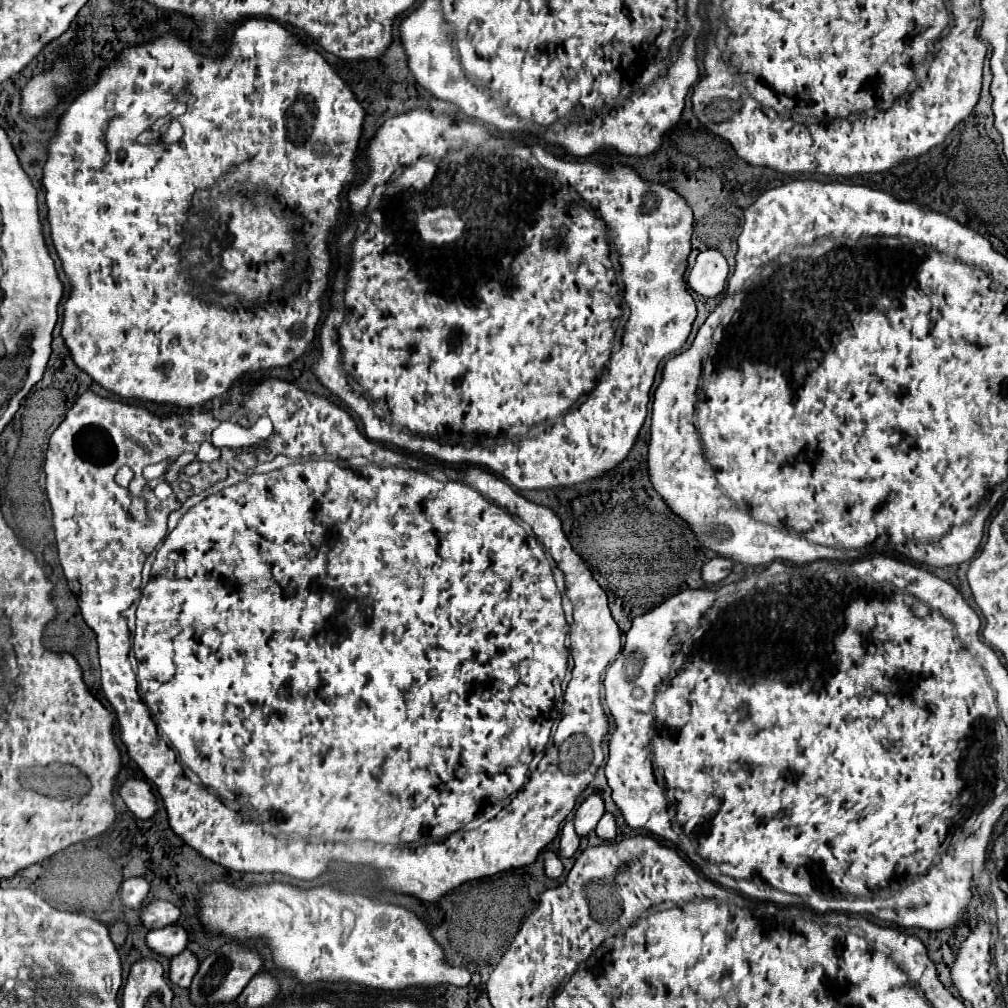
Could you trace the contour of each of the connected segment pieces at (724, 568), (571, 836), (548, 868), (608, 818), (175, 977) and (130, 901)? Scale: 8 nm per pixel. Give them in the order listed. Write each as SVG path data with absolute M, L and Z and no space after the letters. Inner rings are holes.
M713 557L711 561L707 561L701 567L701 579L705 583L719 583L719 581L723 581L731 573L731 567L733 567L733 563L729 559Z
M567 821L563 825L563 831L561 831L561 843L559 843L559 851L563 857L573 857L573 853L577 851L579 847L579 837L573 829L573 821Z
M545 851L543 853L543 859L545 859L545 873L551 879L557 879L563 873L563 863L559 861L559 857L553 851Z
M605 813L595 829L595 833L603 839L603 841L611 841L615 839L615 831L617 831L617 825L615 825L615 817L611 813Z
M185 949L183 953L179 953L177 957L171 959L171 965L169 965L169 981L173 981L175 985L179 985L181 989L189 989L191 979L195 977L197 969L199 969L197 957L191 951Z
M141 877L137 879L127 879L123 881L123 887L121 887L121 893L123 893L123 903L131 909L139 909L139 905L143 903L143 899L147 897L149 893L149 883Z

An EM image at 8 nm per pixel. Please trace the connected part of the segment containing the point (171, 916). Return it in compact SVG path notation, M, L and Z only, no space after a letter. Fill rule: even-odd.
M151 901L141 909L141 925L147 929L161 929L179 919L179 909L169 901Z

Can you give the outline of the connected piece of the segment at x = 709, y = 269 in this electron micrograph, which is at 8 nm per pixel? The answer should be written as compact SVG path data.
M707 249L697 255L695 267L689 273L689 287L703 297L717 297L725 289L729 265L717 249Z

